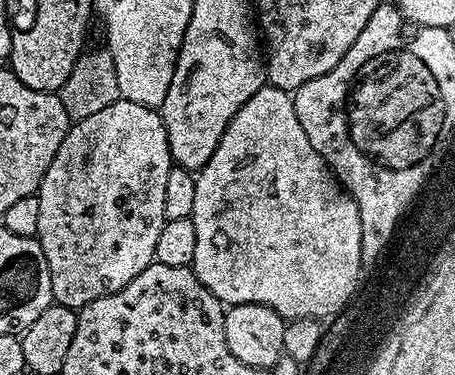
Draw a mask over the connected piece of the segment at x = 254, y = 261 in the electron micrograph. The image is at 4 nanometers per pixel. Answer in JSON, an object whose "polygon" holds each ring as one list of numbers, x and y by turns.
{"polygon":[[265,85,229,121,217,149,213,149,213,157,195,176,197,194,193,201,193,229,197,229,197,249,193,252,191,267,195,276,217,297,224,305,236,303,257,303,272,307,284,320,293,319,317,319,322,320,323,315,335,317,356,296,361,287,359,270,365,266,365,260,361,253,361,213,348,191,343,190,342,183,335,177,335,172,328,167,327,163,319,156,317,149,309,145,309,137,305,137,305,129,301,129,301,121,297,121,297,109,295,100,288,92,280,87]]}

